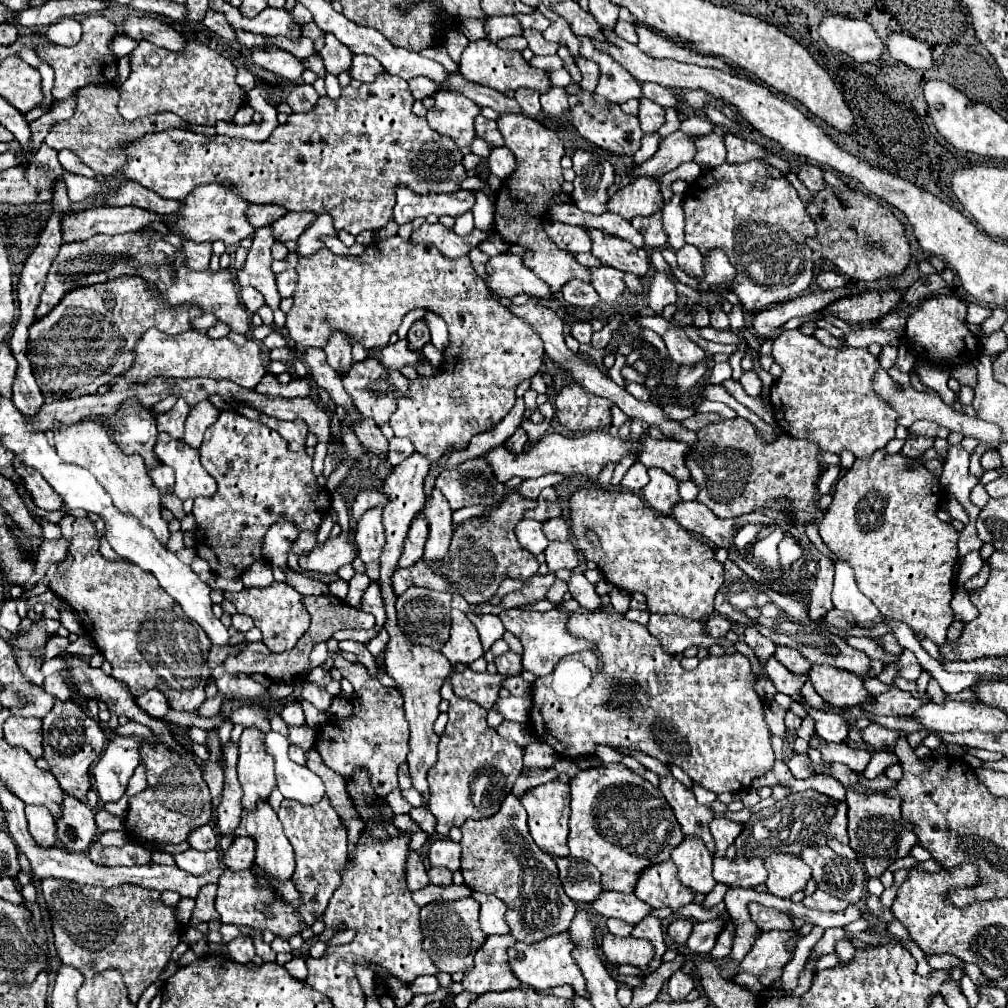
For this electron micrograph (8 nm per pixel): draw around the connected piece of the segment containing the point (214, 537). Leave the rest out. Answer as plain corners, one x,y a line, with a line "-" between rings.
223,410
217,422
207,428
199,454
203,468
217,480
219,486
211,498
195,498
193,504
193,516
197,520
197,530
195,530
197,550
199,556
209,562
215,576
239,578
241,572
249,568
253,562
265,560
261,556
261,542
267,528
273,522
287,518
295,522
299,530
317,530
321,520
327,516
327,510
331,508
329,496
321,496
327,492
325,488
317,486
317,480
311,470
313,460
305,454
305,450
299,452
289,450
287,440
277,430
267,428
259,420
249,420
233,410

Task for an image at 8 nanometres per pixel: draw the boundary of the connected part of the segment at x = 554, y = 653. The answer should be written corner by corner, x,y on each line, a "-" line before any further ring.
511,608
511,610
501,610
499,618
503,620
503,626
521,640
521,644
523,644
523,670
529,670
535,676
551,674
555,664
559,662
559,658
563,658
567,654
573,654
583,648
593,648
593,644
569,636
569,632
565,630
565,622
567,622
569,614
563,608
557,608
551,612
525,612
525,610

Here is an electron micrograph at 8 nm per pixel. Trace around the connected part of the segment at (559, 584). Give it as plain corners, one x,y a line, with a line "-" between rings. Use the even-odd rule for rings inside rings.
555,580
555,584
549,588
547,592
547,598
553,602
553,604
559,604
563,600
563,594
567,592
567,582
563,580

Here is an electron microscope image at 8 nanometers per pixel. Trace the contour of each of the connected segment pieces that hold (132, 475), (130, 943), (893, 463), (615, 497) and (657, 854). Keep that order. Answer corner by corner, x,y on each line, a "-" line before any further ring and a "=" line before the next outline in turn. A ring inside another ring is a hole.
83,420
83,422
77,422
77,424
69,426
69,428
55,426
53,432
55,432
57,454
65,462
71,462
71,464
77,464
81,468
87,468
99,480
99,484
113,496
113,506
119,512
137,518
145,528
149,528
155,534
155,538
161,544
167,544
171,534
169,534
167,522
161,518
159,490
155,488
151,476
147,474
141,456
123,454
117,448
117,444
109,438
105,426
99,420
=
49,878
41,880
41,892
47,902
47,908
53,910
55,950
61,962
77,968
85,978
93,978
107,968
117,968
125,980
131,1002
137,1002
139,996
145,992
145,988
159,978
163,968
169,964
169,958
183,934
183,924
177,922
177,908
165,906
159,898
159,892
145,890
135,884
101,888
101,886
79,886
77,882
=
877,450
871,458
863,460
863,458
857,458
855,464
839,478
839,482
835,484
835,492
833,492
833,502
831,506
827,508
823,520
819,522
819,534
823,538
823,542
829,546
829,550
839,556
839,560
847,562
849,566
853,566
855,570
855,580
857,580
857,586
859,590
881,610
883,616
889,616
889,618
895,618
895,620
901,620
905,624
909,624
915,632
921,632
925,634
929,640
933,640
939,648
947,642
945,640
945,634
947,634
947,628
949,624
953,622
953,612
949,608
949,600
953,598
953,590
951,590
951,578
953,578
953,562
957,558
957,540
959,540
959,532
949,524
949,522
941,522
937,518
937,508
941,504
941,500
945,498
945,490
941,488
939,484
939,478
935,478
925,466
917,466
919,460
909,460
905,458
903,454
885,454
883,450
=
597,484
577,488
569,496
569,512
571,512
571,530
577,548
583,552
583,556
595,562
603,578
613,586
623,588
629,594
643,592
651,614
677,614
693,620
705,620
707,616
713,614
715,594
725,580
723,564
715,558
715,550
711,546
693,538
673,516
655,512
633,492
609,492
-
587,532
593,532
599,538
599,542
593,544
587,538
=
601,764
581,770
571,782
571,820
569,852
585,858
601,872
603,890
633,892
637,874
645,866
669,860
675,846
681,844
681,826
659,788
633,774
625,764

